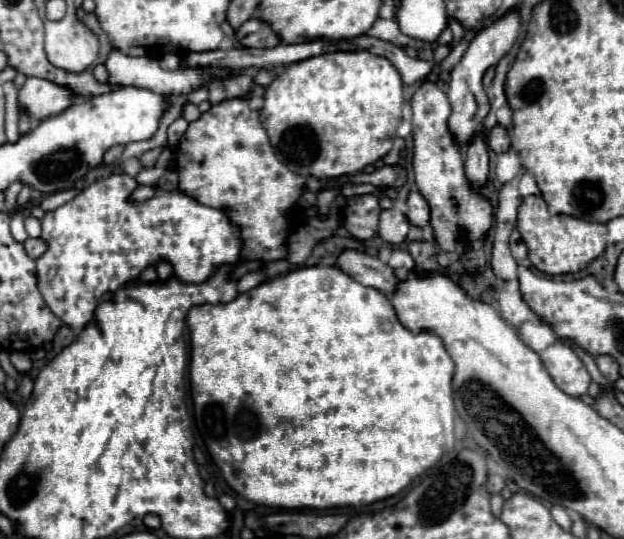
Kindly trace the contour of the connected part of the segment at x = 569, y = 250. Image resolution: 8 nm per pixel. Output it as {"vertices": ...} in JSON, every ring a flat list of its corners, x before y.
{"vertices":[[529,195,523,199,519,207,517,229,529,249,531,265,547,275,577,273,585,269,589,261,599,257,607,247,607,227,603,223,591,223,571,215,551,215,541,195]]}

